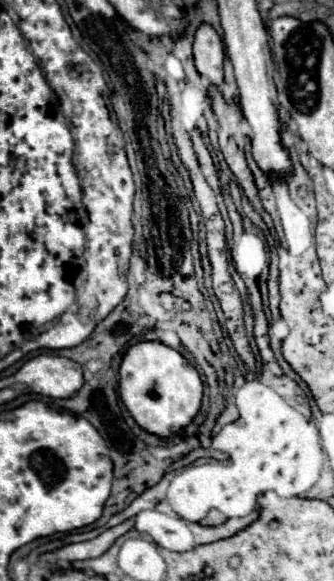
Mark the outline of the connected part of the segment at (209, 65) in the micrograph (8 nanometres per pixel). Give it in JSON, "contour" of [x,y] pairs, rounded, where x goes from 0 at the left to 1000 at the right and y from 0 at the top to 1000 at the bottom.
{"contour":[[[605,40],[587,50],[575,88],[581,88],[581,105],[587,105],[593,126],[629,133],[629,143],[653,150],[671,136],[671,119],[665,119],[671,74],[635,43]]]}

